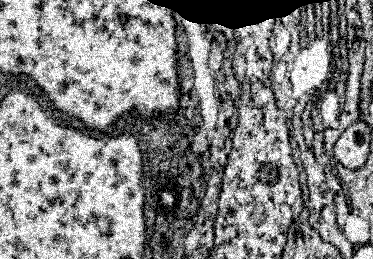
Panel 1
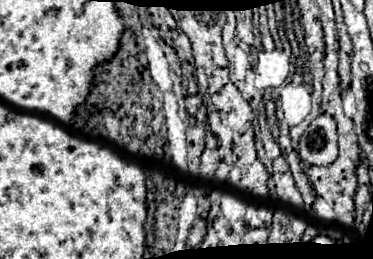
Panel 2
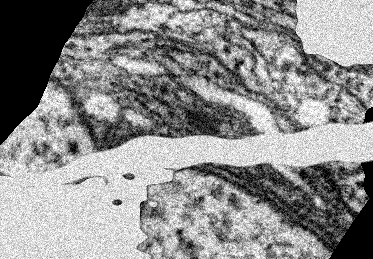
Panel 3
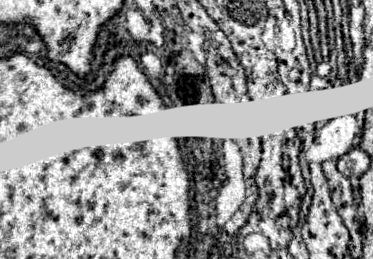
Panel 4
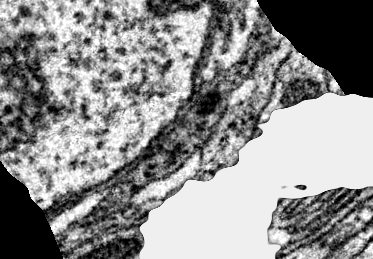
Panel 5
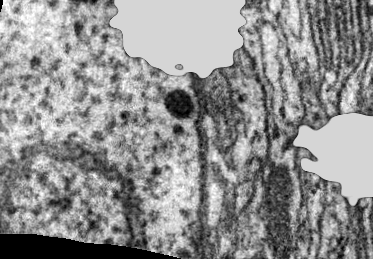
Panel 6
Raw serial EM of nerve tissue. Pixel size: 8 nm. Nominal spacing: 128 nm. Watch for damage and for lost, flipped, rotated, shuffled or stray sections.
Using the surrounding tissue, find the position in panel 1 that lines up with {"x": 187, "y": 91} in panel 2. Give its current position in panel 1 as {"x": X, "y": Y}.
{"x": 223, "y": 88}

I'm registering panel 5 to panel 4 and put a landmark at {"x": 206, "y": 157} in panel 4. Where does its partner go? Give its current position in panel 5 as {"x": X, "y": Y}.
{"x": 176, "y": 141}

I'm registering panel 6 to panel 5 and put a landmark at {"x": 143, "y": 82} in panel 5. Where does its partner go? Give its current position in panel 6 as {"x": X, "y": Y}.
{"x": 142, "y": 97}

